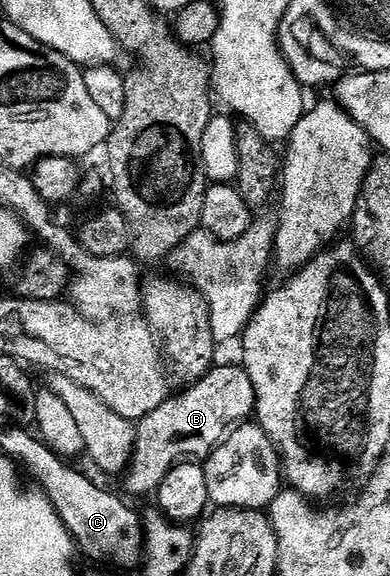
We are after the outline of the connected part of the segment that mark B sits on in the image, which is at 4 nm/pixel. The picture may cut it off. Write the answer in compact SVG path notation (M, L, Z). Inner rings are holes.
M216 364L200 381L186 386L179 394L168 396L157 411L149 411L135 425L135 446L131 462L127 465L126 473L122 474L123 485L135 497L143 497L146 493L154 494L161 487L165 475L174 465L192 459L206 459L212 451L219 446L220 441L232 429L244 424L255 412L255 392L249 375L243 370L242 364L219 365Z

